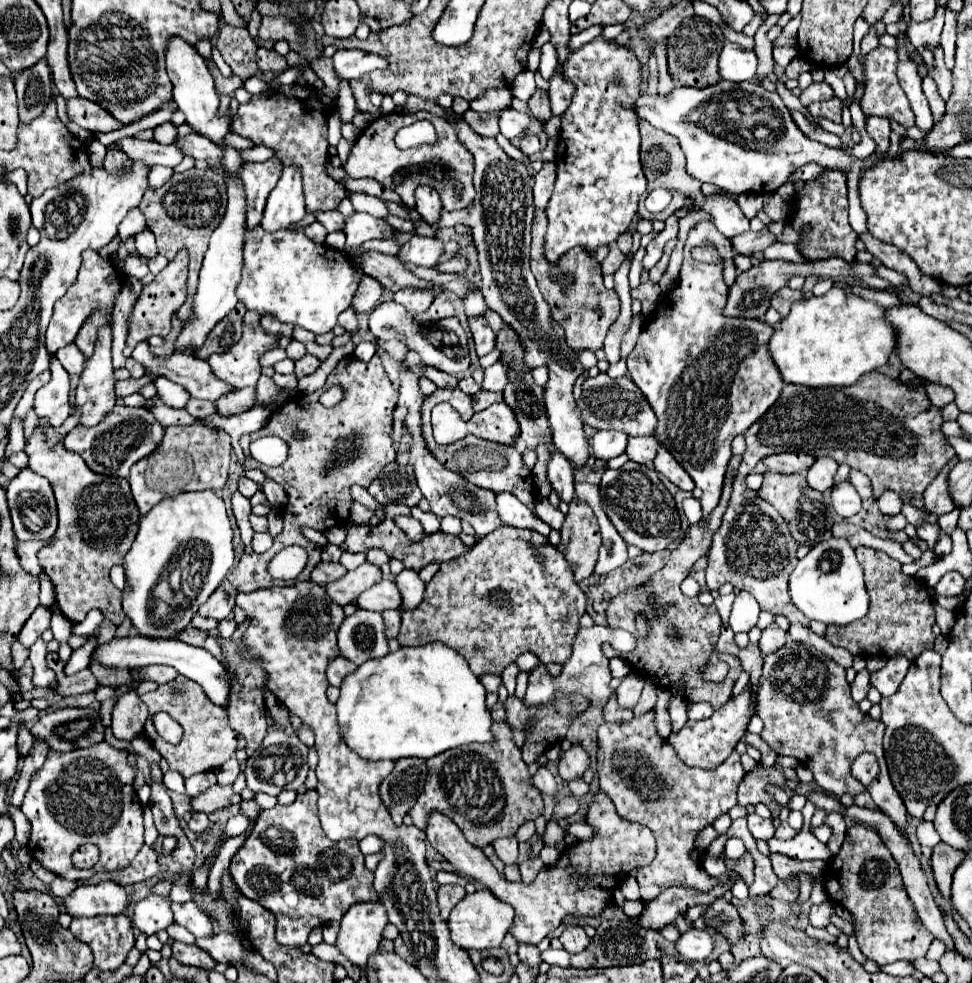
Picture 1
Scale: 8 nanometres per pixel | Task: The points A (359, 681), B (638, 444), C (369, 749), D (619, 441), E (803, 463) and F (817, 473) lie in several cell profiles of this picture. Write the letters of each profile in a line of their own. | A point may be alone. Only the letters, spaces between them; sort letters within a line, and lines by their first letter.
A C
B
D
E
F

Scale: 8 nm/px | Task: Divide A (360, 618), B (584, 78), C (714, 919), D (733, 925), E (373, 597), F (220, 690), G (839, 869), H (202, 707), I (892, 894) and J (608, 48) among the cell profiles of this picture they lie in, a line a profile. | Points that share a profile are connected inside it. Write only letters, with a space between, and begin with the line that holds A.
A
B J
C D
E
F
G I
H

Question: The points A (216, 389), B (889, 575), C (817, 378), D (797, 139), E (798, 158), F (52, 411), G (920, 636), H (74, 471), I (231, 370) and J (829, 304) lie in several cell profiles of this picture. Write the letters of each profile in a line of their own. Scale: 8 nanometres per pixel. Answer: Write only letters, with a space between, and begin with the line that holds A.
A
B G
C J
D E
F
H
I

